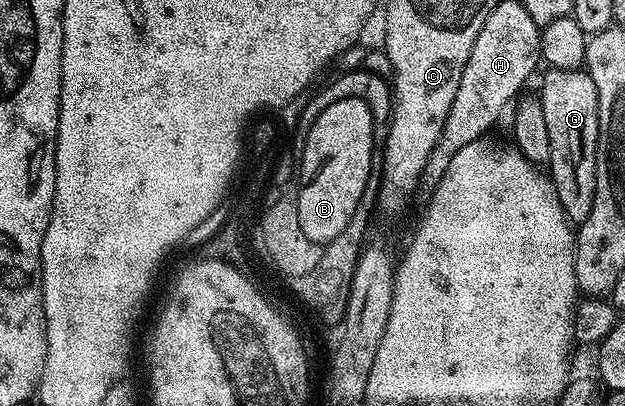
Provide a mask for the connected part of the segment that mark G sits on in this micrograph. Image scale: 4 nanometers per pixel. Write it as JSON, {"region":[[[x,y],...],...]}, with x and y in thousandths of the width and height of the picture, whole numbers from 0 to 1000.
{"region":[[[874,172],[866,204],[862,251],[875,298],[875,337],[882,377],[875,421],[885,429],[882,453],[891,493],[912,552],[928,554],[946,525],[955,453],[955,350],[958,347],[958,259],[952,200],[941,175]]]}

